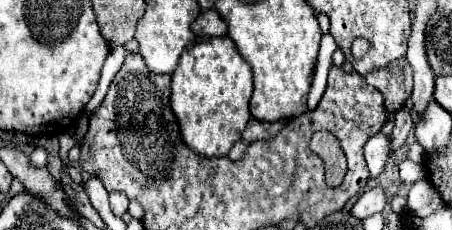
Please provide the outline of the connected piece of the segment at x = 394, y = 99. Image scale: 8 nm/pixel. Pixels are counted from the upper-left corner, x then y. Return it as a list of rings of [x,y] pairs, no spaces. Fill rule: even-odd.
[[[406,58],[372,70],[364,78],[384,94],[384,106],[388,112],[396,112],[412,94],[412,66],[406,62]]]

